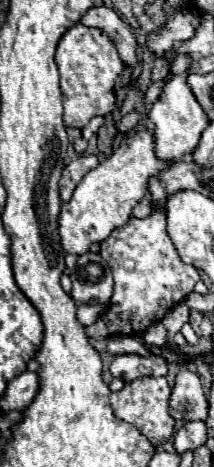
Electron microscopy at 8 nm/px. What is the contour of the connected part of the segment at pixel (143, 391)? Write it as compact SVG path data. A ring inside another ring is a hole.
M144 377L144 379L134 379L122 391L112 393L110 403L114 405L116 417L134 425L142 435L146 435L150 439L150 443L154 447L160 447L174 435L174 425L176 425L176 421L168 413L170 393L172 393L172 389L168 385L166 377Z

